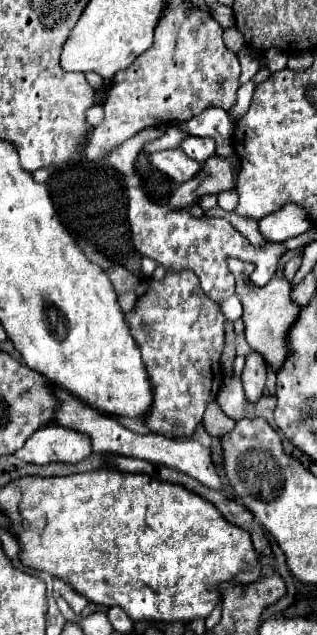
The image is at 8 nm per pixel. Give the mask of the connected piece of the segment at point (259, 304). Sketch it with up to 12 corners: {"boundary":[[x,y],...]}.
{"boundary":[[227,260],[243,304],[247,344],[277,370],[299,306],[283,266],[259,288],[251,262]]}

